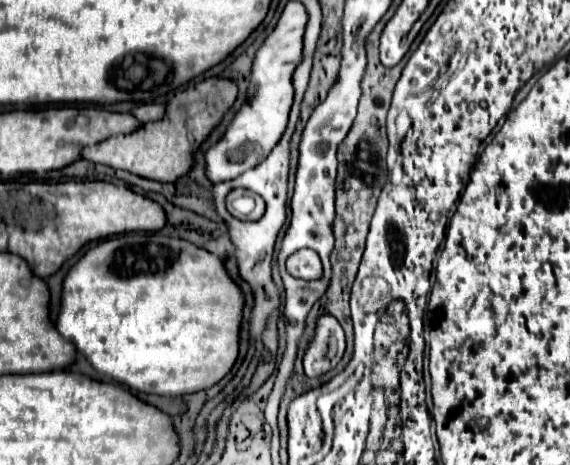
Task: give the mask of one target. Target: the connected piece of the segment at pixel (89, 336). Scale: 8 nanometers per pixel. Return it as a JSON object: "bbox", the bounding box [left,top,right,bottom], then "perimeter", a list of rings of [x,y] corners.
{"bbox":[56,232,244,396],"perimeter":[[[134,232],[92,246],[68,272],[56,326],[100,374],[136,392],[182,396],[214,386],[232,370],[240,346],[242,308],[244,292],[230,278],[220,256],[182,238]]]}

